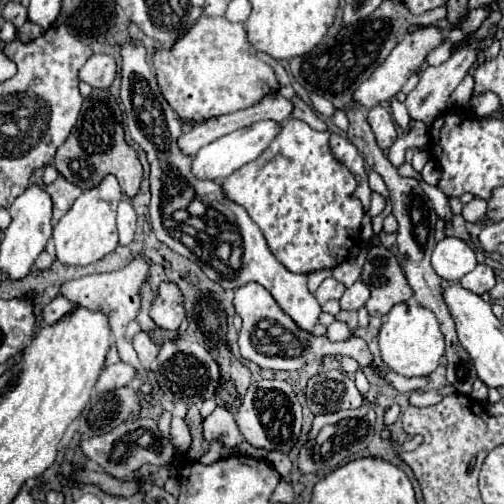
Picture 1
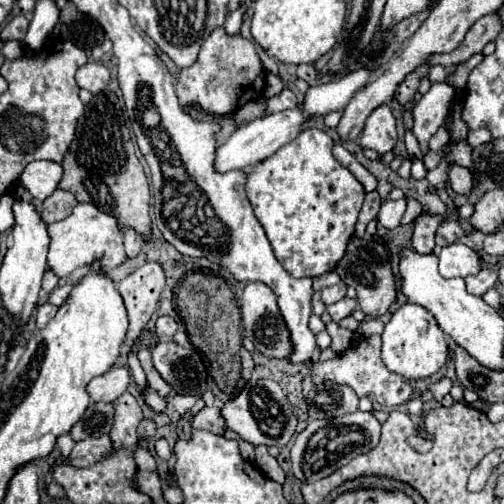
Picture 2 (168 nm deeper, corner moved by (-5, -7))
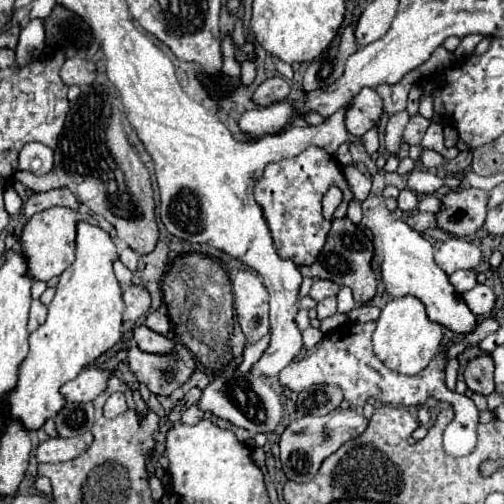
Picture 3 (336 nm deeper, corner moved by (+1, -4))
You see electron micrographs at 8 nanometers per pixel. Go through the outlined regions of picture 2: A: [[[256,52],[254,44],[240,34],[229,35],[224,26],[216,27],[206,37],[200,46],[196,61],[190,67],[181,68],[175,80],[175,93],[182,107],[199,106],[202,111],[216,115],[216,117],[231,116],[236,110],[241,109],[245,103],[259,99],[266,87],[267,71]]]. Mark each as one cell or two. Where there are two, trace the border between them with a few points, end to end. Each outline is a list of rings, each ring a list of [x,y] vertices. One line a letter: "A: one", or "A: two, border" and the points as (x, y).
A: one

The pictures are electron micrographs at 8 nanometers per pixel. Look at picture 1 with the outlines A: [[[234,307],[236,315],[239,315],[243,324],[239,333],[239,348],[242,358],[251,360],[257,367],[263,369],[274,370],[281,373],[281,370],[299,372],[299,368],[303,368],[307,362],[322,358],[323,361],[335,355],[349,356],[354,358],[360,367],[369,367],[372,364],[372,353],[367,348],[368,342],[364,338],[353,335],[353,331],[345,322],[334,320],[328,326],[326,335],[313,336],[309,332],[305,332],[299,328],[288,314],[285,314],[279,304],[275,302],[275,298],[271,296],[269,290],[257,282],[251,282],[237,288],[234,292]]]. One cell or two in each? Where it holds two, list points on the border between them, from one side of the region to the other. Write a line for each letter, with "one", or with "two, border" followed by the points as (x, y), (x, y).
A: two, border (326, 334), (326, 337), (331, 341), (338, 341), (352, 335)

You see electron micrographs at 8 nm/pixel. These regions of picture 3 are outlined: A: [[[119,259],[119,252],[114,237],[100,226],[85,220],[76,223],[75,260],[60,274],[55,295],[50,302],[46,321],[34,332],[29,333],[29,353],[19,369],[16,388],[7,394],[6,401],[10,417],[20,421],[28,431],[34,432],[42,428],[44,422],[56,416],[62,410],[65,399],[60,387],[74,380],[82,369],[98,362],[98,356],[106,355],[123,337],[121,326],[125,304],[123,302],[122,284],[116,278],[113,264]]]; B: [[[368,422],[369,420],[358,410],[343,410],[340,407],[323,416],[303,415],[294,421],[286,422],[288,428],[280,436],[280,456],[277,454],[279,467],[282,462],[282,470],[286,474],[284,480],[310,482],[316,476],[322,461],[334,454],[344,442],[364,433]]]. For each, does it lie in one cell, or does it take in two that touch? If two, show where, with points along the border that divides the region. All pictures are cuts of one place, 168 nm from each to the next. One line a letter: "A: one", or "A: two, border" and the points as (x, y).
A: one
B: one

